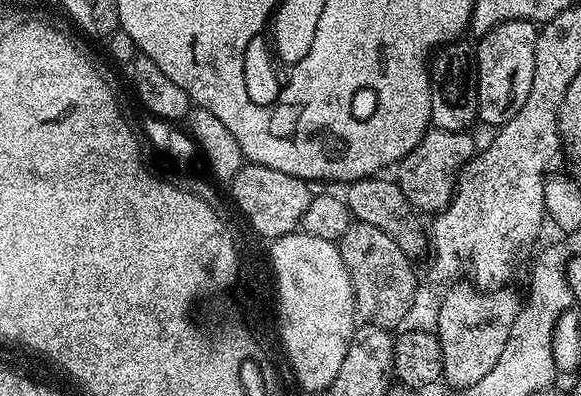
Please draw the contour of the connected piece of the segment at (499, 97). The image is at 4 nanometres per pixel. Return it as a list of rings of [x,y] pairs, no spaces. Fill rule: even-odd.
[[[502,20],[475,48],[477,65],[477,114],[480,123],[506,124],[527,102],[531,78],[535,78],[535,38],[538,25],[532,20]]]

